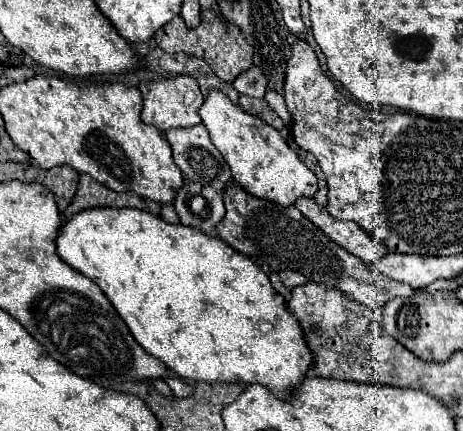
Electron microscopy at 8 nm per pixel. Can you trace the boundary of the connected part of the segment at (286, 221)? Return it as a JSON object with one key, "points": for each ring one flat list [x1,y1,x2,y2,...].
{"points":[[236,183,226,187,224,203,226,203,226,217,224,221,220,221,216,229,218,237,242,255,266,261,274,271,284,271,284,269,300,271,316,283,334,285,350,299,374,311,382,309,390,299,398,295,410,297,412,293,416,293,410,285,374,273,362,259,354,257,352,253,336,245,332,239,328,239,296,207,280,207,276,203,256,199]]}

